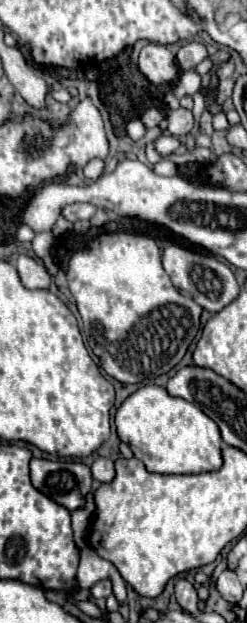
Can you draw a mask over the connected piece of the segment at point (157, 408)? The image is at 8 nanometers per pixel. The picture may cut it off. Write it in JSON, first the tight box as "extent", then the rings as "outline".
{"extent":[116,385,222,475],"outline":[[[146,385],[132,393],[116,411],[118,437],[130,445],[150,473],[196,475],[222,467],[222,437],[218,425],[192,403],[170,397],[164,387]]]}

